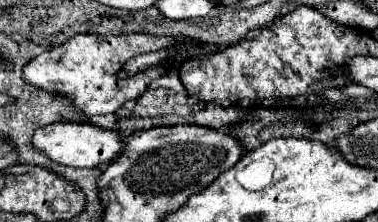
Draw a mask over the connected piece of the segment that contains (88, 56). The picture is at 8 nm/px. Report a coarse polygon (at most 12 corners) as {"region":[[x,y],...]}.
{"region":[[75,35],[23,67],[85,115],[141,97],[157,67],[119,79],[127,55],[181,39]]}

